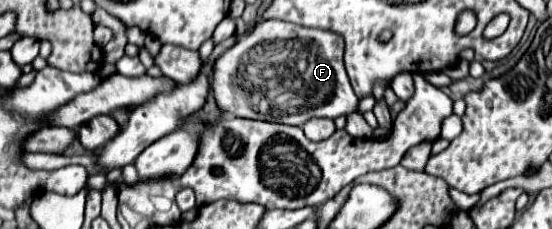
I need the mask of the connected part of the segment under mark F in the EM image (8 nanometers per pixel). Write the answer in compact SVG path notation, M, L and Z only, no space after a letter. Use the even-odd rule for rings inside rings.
M262 21L254 31L244 35L232 49L228 49L214 65L214 99L222 113L228 117L284 123L284 125L302 125L310 117L328 117L336 119L340 115L350 115L358 109L358 95L350 85L350 79L342 61L344 39L332 31L308 29L284 21ZM256 49L268 49L260 55L256 63Z

